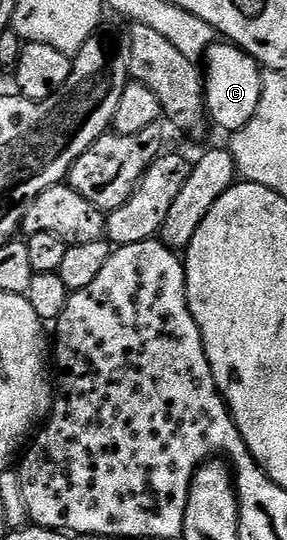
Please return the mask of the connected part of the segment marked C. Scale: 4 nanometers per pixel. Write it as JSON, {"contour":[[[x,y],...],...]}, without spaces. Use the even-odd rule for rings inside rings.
{"contour":[[[220,41],[204,58],[205,108],[209,118],[226,133],[240,131],[254,117],[261,101],[262,71],[256,60],[235,44]]]}

